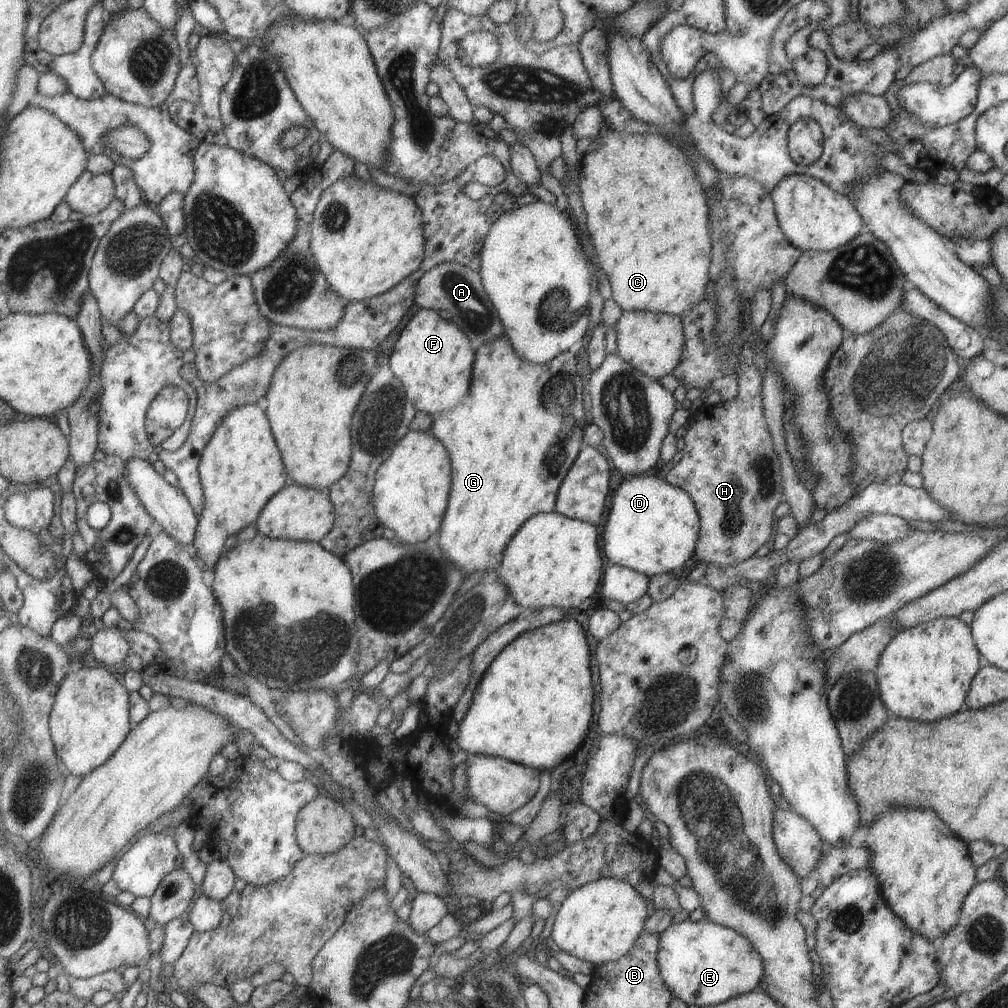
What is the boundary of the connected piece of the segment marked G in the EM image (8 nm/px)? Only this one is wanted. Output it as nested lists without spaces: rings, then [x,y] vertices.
[[[502,334],[493,338],[490,342],[480,345],[480,348],[475,350],[475,361],[473,364],[472,384],[468,390],[468,396],[464,400],[464,404],[460,404],[458,408],[450,410],[450,412],[436,413],[433,418],[433,423],[430,432],[436,439],[444,443],[444,446],[450,452],[451,469],[452,469],[452,484],[449,498],[449,505],[441,524],[441,530],[438,532],[438,542],[446,559],[450,563],[454,563],[468,578],[473,572],[479,571],[487,574],[488,570],[496,570],[503,559],[505,546],[511,541],[512,536],[516,531],[530,518],[538,513],[549,513],[554,511],[558,489],[574,464],[578,453],[584,445],[583,438],[585,433],[585,415],[588,402],[582,402],[582,398],[578,398],[576,392],[580,392],[580,388],[586,388],[585,384],[580,384],[582,380],[581,372],[578,372],[579,360],[576,356],[576,349],[561,352],[547,363],[538,364],[530,362],[522,358],[512,346],[510,339]]]

